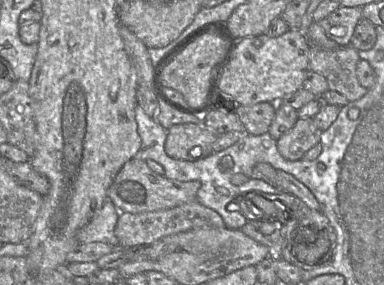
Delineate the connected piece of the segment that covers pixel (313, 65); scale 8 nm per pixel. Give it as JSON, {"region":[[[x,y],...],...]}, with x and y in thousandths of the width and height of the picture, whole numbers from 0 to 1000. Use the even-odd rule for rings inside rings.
{"region":[[[807,147],[805,242],[839,260],[852,277],[857,312],[888,326],[911,358],[958,323],[927,263],[935,211],[932,175],[914,158],[857,175]]]}

